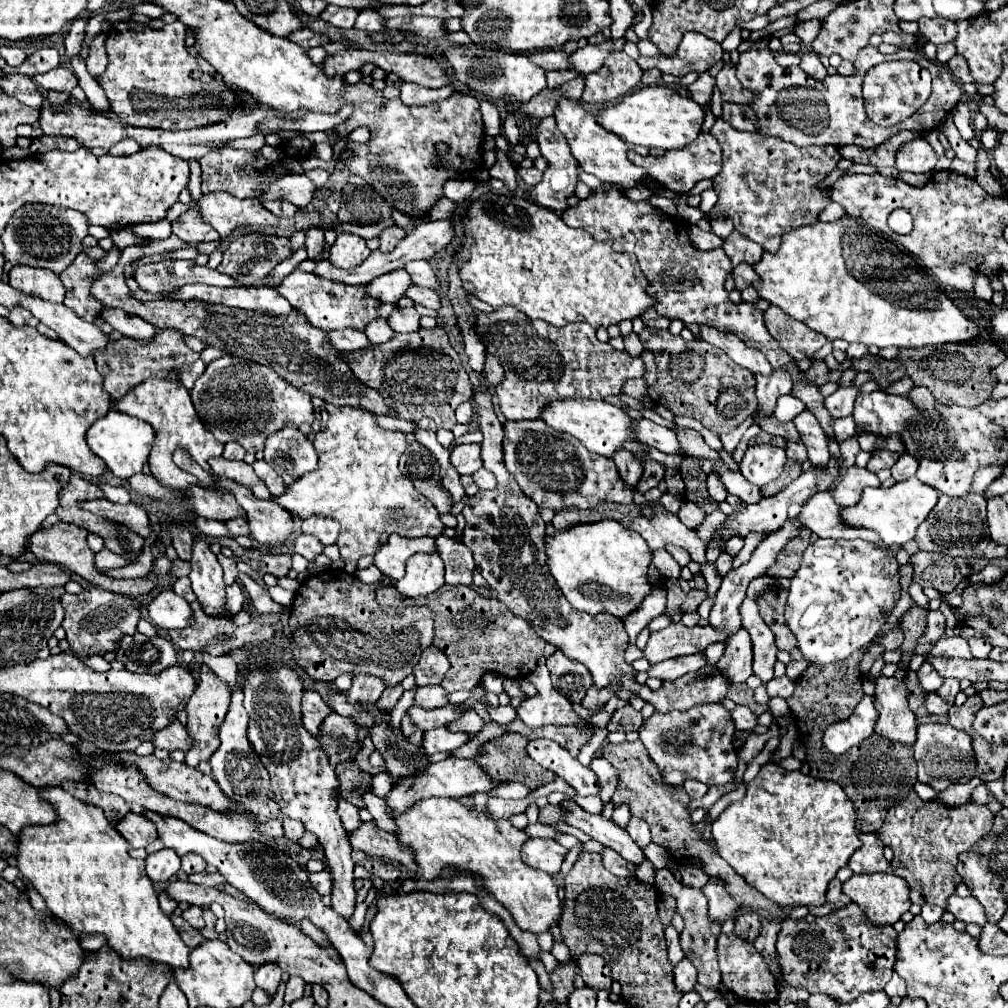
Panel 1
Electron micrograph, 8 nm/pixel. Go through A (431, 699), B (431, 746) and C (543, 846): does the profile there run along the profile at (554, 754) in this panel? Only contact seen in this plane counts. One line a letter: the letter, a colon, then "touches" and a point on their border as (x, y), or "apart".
A: apart
B: apart
C: apart

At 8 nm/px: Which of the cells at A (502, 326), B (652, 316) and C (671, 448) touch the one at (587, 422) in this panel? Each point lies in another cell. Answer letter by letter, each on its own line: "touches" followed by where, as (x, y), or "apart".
A: touches (568, 399)
B: apart
C: touches (635, 432)

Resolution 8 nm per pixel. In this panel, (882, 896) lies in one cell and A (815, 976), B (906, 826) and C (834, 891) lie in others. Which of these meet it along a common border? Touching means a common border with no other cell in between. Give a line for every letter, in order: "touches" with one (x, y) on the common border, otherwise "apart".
A: touches (868, 918)
B: touches (906, 884)
C: touches (845, 894)

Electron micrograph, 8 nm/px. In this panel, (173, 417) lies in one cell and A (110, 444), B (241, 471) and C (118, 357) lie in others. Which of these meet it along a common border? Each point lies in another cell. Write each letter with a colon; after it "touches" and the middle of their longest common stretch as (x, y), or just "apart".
A: touches (142, 420)
B: touches (209, 464)
C: touches (147, 381)

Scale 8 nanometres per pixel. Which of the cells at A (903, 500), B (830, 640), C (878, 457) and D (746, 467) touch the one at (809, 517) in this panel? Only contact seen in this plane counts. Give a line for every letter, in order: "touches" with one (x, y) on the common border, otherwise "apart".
A: touches (864, 528)
B: touches (854, 538)
C: apart
D: apart

